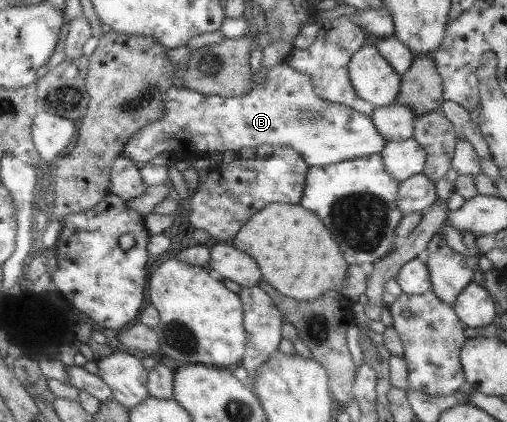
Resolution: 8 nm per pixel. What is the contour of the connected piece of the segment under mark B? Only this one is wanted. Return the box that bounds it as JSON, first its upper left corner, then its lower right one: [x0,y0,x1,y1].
[121,60,388,167]

